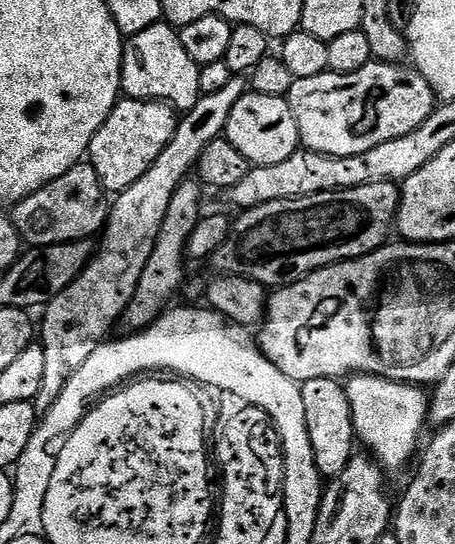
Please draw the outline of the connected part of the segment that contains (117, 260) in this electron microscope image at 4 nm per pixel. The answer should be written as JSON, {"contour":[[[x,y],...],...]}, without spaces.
{"contour":[[[233,75],[221,91],[204,93],[199,101],[178,118],[173,139],[157,155],[153,167],[133,183],[123,193],[110,202],[107,224],[101,230],[103,242],[97,245],[89,264],[79,273],[79,277],[61,295],[53,298],[42,310],[43,329],[41,325],[41,344],[44,358],[44,372],[41,377],[40,390],[32,401],[36,414],[42,415],[59,401],[65,383],[81,367],[82,363],[97,347],[108,340],[107,333],[116,328],[119,317],[125,311],[149,255],[157,243],[161,223],[165,223],[165,211],[169,211],[169,199],[173,191],[183,181],[188,180],[187,173],[196,166],[200,154],[209,143],[224,136],[229,119],[229,111],[248,92],[249,81],[246,76]]]}

